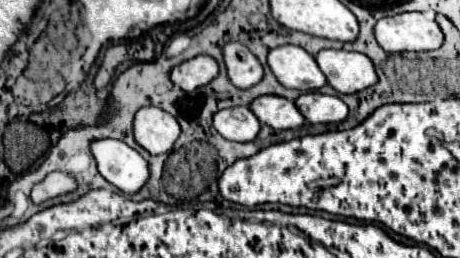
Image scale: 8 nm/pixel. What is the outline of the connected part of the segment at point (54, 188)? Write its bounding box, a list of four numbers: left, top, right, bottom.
[32,172,76,204]

